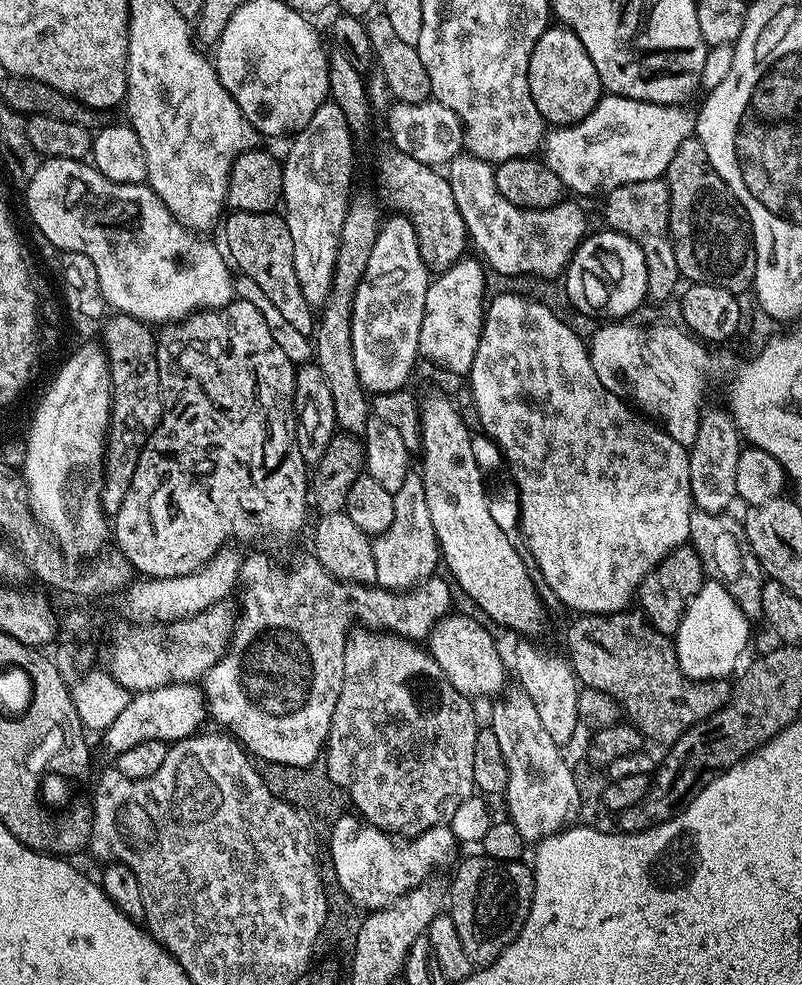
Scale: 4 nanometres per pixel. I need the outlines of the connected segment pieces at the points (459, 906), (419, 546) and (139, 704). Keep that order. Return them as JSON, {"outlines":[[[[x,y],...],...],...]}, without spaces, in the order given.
{"outlines":[[[[477,854],[457,866],[452,884],[450,880],[450,915],[472,965],[493,964],[502,950],[516,941],[530,914],[532,886],[532,869],[520,860],[495,860]]],[[[410,474],[394,494],[394,522],[390,522],[381,536],[372,540],[372,553],[376,571],[375,583],[390,591],[414,589],[437,571],[442,560],[440,543],[436,537],[434,522],[430,522],[426,490],[419,474]]],[[[195,683],[158,686],[158,690],[137,692],[122,714],[102,732],[104,748],[112,758],[120,756],[147,740],[175,742],[201,731],[200,723],[206,720],[206,701],[203,691]]]]}

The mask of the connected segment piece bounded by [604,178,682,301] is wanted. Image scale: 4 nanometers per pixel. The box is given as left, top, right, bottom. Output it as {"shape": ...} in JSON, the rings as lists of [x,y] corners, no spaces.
{"shape":[[[667,179],[630,182],[628,185],[618,186],[607,194],[604,201],[606,201],[604,216],[608,219],[607,227],[638,242],[642,250],[642,258],[646,258],[647,299],[668,300],[672,295],[673,299],[681,287],[682,277],[678,270],[678,258],[674,258],[672,234],[668,231],[670,190]]]}

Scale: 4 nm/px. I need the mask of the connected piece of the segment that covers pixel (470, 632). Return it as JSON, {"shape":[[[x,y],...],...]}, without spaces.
{"shape":[[[449,614],[436,623],[436,627],[426,640],[426,648],[434,658],[434,662],[438,662],[442,674],[452,683],[454,690],[458,690],[462,695],[469,698],[477,698],[476,696],[492,696],[491,698],[496,698],[506,688],[504,687],[504,666],[506,670],[506,660],[500,657],[500,648],[496,645],[495,638],[479,624],[480,622],[474,616]]]}

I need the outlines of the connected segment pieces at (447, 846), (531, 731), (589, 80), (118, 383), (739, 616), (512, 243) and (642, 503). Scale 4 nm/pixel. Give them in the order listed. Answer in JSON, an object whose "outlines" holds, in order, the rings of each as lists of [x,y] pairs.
{"outlines":[[[[341,814],[335,817],[330,829],[330,837],[332,836],[332,868],[336,871],[335,883],[340,884],[349,898],[364,910],[384,908],[387,904],[396,901],[398,897],[405,896],[410,889],[417,888],[418,885],[425,883],[435,873],[432,871],[439,864],[446,863],[455,854],[456,848],[458,849],[456,835],[452,833],[448,824],[439,824],[430,830],[421,832],[419,836],[404,839],[383,832],[381,828],[376,828],[370,823],[362,823],[359,815],[351,815]]],[[[521,688],[510,692],[493,703],[495,706],[488,726],[506,759],[504,802],[508,804],[507,815],[526,842],[539,842],[569,823],[568,818],[580,802],[580,792],[569,764],[562,758],[561,747],[542,727],[530,696]]],[[[550,26],[538,38],[528,63],[528,81],[534,106],[545,122],[552,126],[577,124],[586,118],[602,97],[602,85],[586,46],[578,42],[578,34],[563,26]]],[[[110,316],[103,321],[102,347],[108,357],[108,377],[112,380],[112,411],[106,433],[104,491],[100,493],[100,500],[105,513],[114,514],[122,506],[130,490],[130,482],[134,482],[134,470],[138,470],[138,458],[146,442],[152,437],[152,431],[160,425],[164,413],[164,395],[160,393],[157,333],[133,316]]],[[[709,579],[684,609],[684,616],[680,619],[680,625],[674,634],[676,657],[682,674],[689,680],[718,680],[731,677],[731,672],[737,671],[736,663],[739,662],[740,655],[748,644],[748,627],[750,627],[748,615],[740,609],[730,590],[726,590],[726,586],[722,586],[717,580]]],[[[461,154],[449,160],[446,165],[446,179],[450,190],[454,194],[454,202],[458,206],[458,214],[462,214],[464,228],[468,232],[468,239],[481,252],[483,263],[489,269],[501,272],[504,276],[556,276],[568,267],[568,261],[576,252],[576,247],[586,235],[584,229],[584,212],[576,204],[561,202],[549,208],[519,208],[514,206],[502,194],[498,194],[496,174],[493,165],[488,161]]],[[[504,292],[501,296],[496,296],[487,301],[486,311],[484,313],[484,328],[481,330],[481,340],[478,342],[477,353],[474,354],[474,362],[470,373],[472,380],[472,400],[476,403],[476,416],[480,419],[480,424],[484,427],[484,432],[500,447],[500,452],[504,455],[504,460],[508,463],[508,468],[512,471],[512,476],[516,479],[516,488],[520,491],[520,528],[524,531],[524,536],[528,539],[527,555],[532,555],[531,563],[536,563],[535,571],[540,571],[539,579],[548,583],[548,588],[565,604],[568,608],[573,608],[573,613],[587,614],[590,616],[607,616],[613,612],[622,612],[629,607],[628,604],[633,603],[634,597],[637,595],[638,589],[642,581],[650,575],[651,572],[659,566],[664,559],[669,556],[675,548],[683,548],[689,543],[688,535],[690,534],[690,518],[694,511],[692,495],[690,494],[690,458],[688,457],[689,449],[685,445],[674,442],[674,438],[670,438],[670,434],[665,432],[659,423],[653,422],[651,419],[645,418],[635,407],[629,406],[615,392],[606,390],[606,386],[602,386],[602,382],[598,382],[598,374],[594,374],[594,366],[588,357],[589,345],[580,341],[580,336],[567,324],[564,320],[559,320],[550,309],[544,304],[539,304],[536,300],[527,300],[524,296],[515,296],[512,292]]]]}

